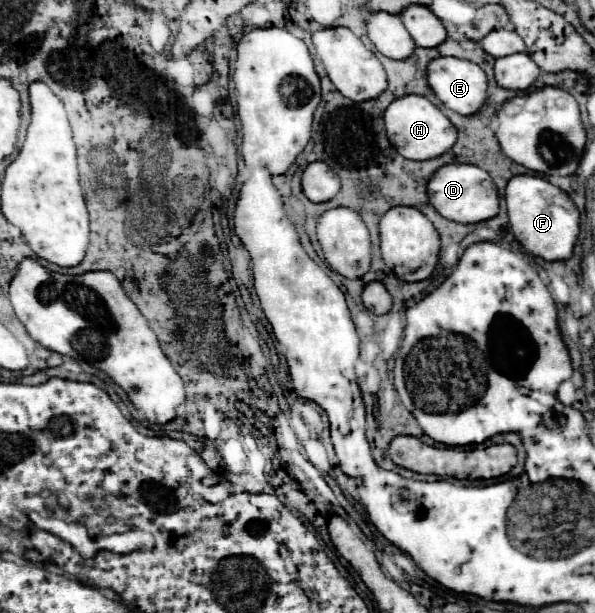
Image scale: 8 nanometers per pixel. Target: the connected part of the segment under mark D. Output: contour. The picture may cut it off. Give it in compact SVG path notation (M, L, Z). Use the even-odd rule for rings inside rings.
M454 163L454 165L440 167L428 181L428 195L430 195L430 203L434 205L434 209L442 217L452 219L456 223L488 221L488 219L496 217L498 209L500 209L498 187L492 181L492 177L478 165Z

